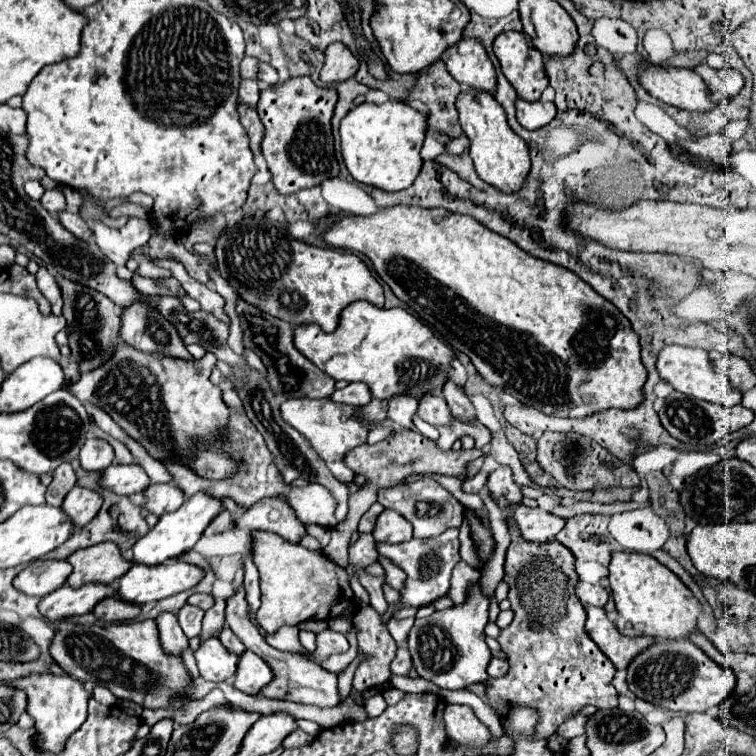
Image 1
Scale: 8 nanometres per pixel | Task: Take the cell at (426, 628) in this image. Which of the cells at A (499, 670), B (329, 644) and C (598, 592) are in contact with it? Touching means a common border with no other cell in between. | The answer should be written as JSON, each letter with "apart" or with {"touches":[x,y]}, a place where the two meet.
{"A":{"touches":[487,667]},"B":"apart","C":"apart"}

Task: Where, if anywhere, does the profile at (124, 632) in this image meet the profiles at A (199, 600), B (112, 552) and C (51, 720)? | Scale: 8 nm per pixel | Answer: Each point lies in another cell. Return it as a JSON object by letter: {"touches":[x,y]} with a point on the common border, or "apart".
{"A":"apart","B":"apart","C":{"touches":[73,677]}}

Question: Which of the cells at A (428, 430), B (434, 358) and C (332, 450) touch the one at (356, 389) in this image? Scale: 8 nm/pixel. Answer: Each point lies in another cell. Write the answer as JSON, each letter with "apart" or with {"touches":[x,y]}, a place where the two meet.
{"A":"apart","B":{"touches":[365,384]},"C":{"touches":[343,403]}}

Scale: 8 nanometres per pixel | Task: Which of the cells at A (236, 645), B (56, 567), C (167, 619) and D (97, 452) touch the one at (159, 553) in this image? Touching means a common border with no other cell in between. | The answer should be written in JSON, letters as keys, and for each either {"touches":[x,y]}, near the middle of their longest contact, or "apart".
{"A":"apart","B":"apart","C":"apart","D":"apart"}

